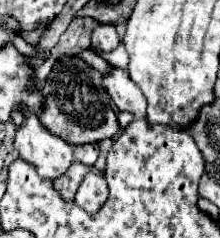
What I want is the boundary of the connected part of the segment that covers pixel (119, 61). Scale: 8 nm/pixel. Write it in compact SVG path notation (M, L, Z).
M122 41L115 50L108 53L100 53L100 51L94 49L92 45L89 47L89 49L95 51L98 55L116 67L126 69L127 65L129 64L129 55Z

